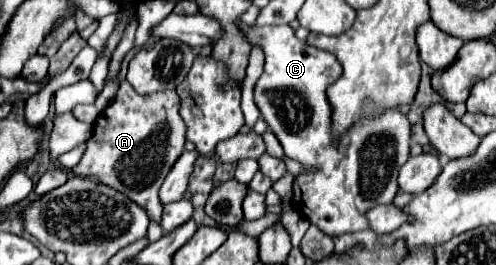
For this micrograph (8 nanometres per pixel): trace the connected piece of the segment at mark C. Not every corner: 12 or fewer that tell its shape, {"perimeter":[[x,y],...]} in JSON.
{"perimeter":[[289,25],[265,51],[255,103],[295,177],[293,203],[329,237],[369,229],[409,159],[409,119],[335,137],[337,57]]}

